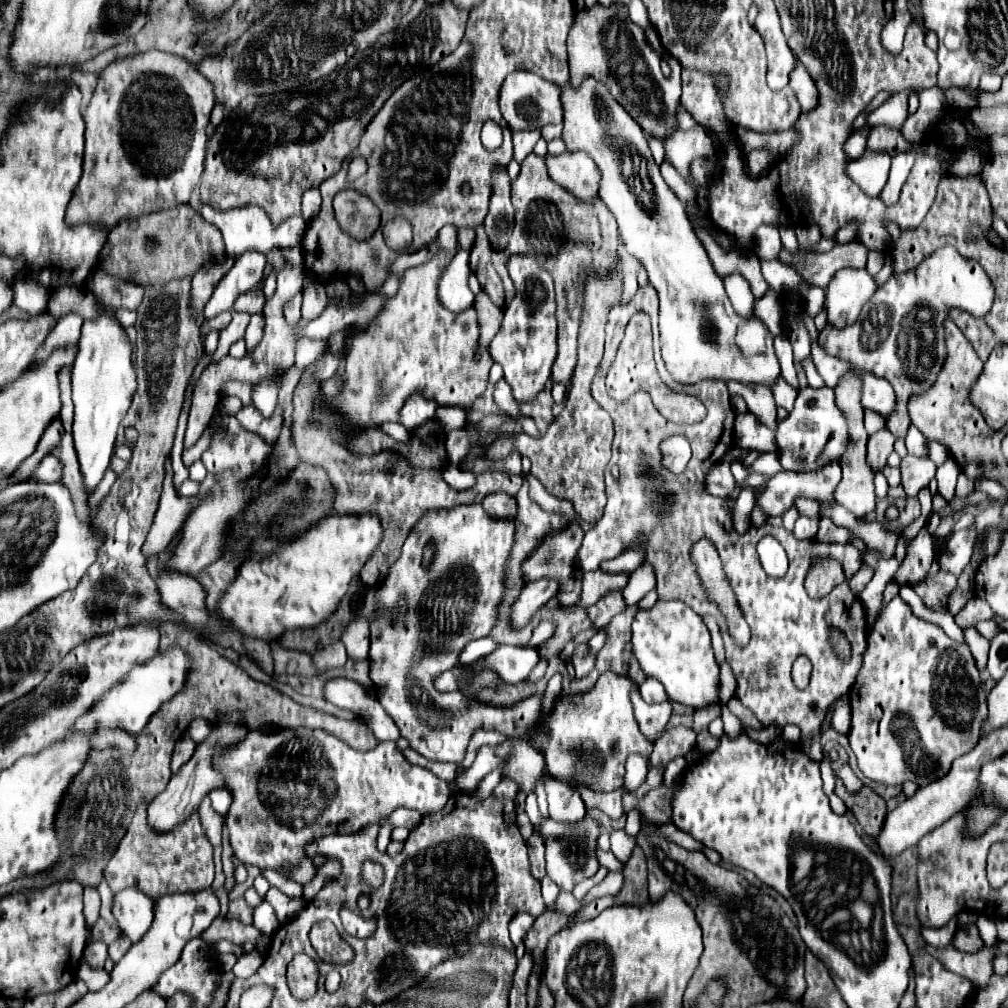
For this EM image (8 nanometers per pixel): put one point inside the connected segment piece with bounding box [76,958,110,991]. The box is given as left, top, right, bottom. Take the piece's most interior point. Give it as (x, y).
(95, 979)

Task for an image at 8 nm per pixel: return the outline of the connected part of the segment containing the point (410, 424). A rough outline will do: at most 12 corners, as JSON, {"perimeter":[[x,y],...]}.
{"perimeter":[[414,394],[400,412],[402,424],[414,432],[434,418],[434,402]]}

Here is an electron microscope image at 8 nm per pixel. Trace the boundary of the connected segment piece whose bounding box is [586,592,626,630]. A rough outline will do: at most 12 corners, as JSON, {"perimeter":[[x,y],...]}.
{"perimeter":[[610,592],[586,608],[592,628],[604,628],[626,610],[622,592]]}

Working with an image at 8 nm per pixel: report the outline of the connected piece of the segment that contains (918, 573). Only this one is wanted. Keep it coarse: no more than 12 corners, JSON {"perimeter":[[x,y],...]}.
{"perimeter":[[920,530],[892,576],[901,585],[924,580],[936,550]]}

